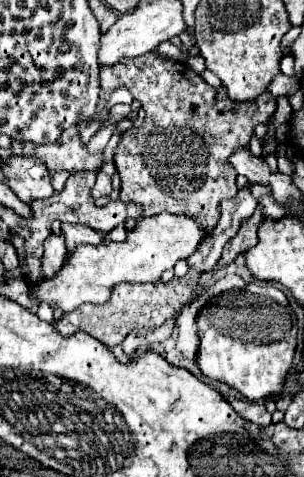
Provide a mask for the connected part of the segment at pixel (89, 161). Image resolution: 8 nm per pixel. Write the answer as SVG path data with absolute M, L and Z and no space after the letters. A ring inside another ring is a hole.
M66 129L56 143L50 145L30 145L24 143L26 157L38 157L50 173L56 171L96 171L102 165L102 153L90 155L80 143L78 129Z

